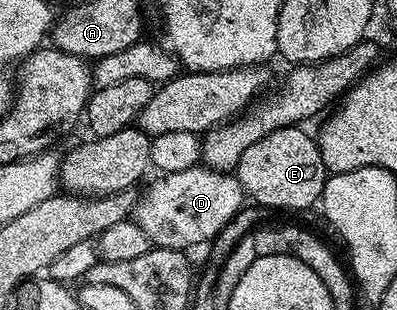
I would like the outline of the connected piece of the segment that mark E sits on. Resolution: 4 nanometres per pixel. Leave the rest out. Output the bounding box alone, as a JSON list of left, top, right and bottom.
[233,125,329,211]

